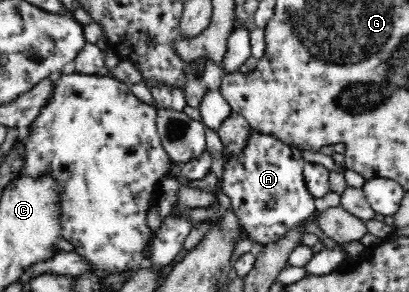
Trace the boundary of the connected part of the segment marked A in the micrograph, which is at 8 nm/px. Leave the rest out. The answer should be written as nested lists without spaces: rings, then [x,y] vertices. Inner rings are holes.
[[[252,131],[250,134],[243,151],[225,162],[221,188],[224,194],[230,197],[230,209],[239,218],[248,238],[261,245],[279,241],[287,235],[291,228],[298,227],[302,222],[316,214],[315,198],[310,194],[303,175],[304,163],[305,160],[300,149],[284,144],[274,136],[256,131]]]

